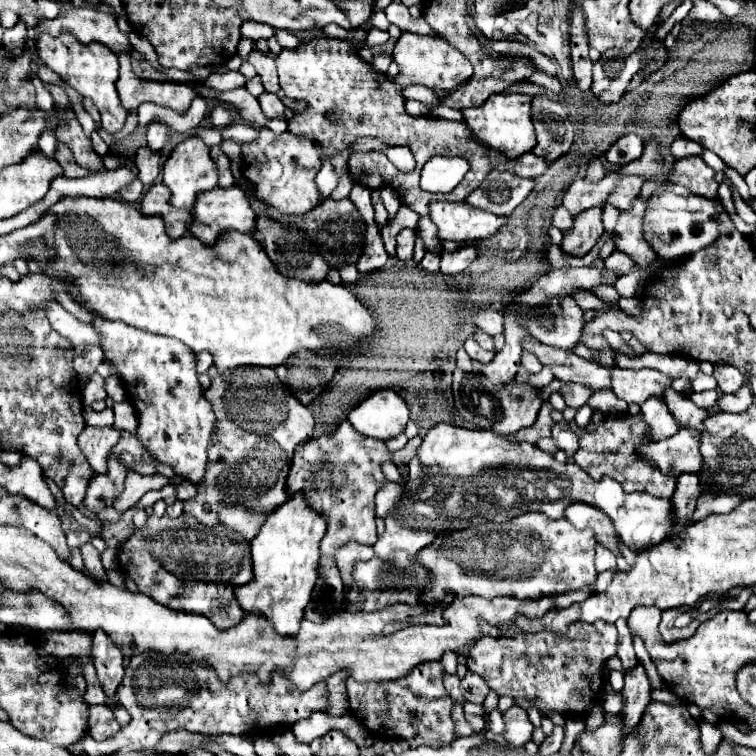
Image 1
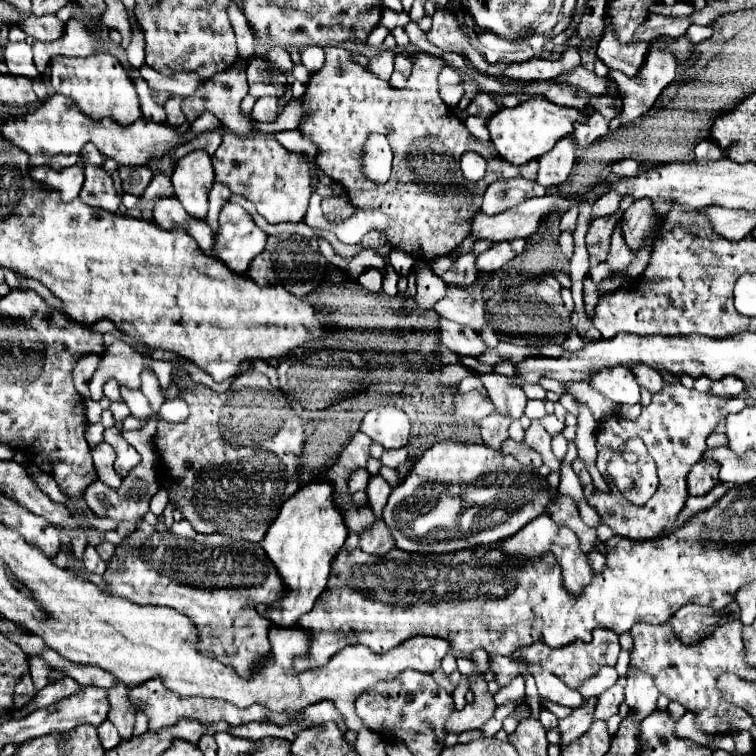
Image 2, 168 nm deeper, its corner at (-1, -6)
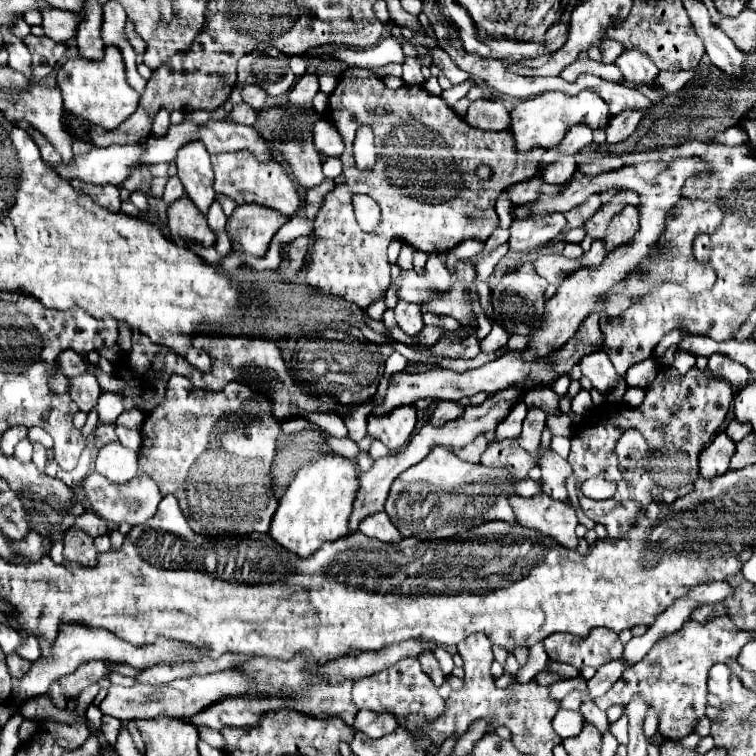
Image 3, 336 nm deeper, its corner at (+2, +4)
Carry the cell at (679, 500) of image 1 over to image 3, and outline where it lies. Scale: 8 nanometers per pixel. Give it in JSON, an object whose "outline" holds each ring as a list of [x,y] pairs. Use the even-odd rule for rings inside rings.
{"outline":[[[722,431],[700,453],[700,473],[706,479],[718,477],[730,469],[730,457],[734,455],[734,441]]]}

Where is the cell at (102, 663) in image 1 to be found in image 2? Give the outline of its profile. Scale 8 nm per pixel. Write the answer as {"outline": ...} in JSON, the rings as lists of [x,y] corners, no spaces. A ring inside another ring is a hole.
{"outline":[[[117,681],[113,687],[107,689],[107,701],[109,701],[109,721],[119,729],[119,735],[123,739],[129,739],[133,735],[135,711],[131,709],[127,687]]]}

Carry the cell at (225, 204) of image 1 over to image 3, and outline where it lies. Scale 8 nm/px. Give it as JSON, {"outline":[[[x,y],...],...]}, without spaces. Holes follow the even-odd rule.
{"outline":[[[240,205],[228,219],[226,231],[234,251],[262,257],[268,251],[272,237],[286,221],[288,219],[284,215],[272,209],[260,205]]]}

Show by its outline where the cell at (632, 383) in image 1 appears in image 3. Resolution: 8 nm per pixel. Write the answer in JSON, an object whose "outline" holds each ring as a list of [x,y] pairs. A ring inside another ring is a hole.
{"outline":[[[604,351],[590,353],[590,355],[582,357],[580,371],[582,371],[582,375],[586,375],[592,381],[592,387],[600,393],[608,391],[608,387],[614,387],[624,379],[624,377],[616,375],[614,365],[610,363],[610,359]]]}

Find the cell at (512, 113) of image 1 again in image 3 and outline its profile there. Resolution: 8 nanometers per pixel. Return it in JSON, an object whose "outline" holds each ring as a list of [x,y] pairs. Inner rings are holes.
{"outline":[[[580,91],[576,97],[564,95],[564,93],[542,93],[538,97],[520,101],[520,105],[512,111],[510,117],[512,117],[510,131],[516,137],[518,153],[526,153],[534,145],[556,147],[564,139],[564,135],[570,131],[572,125],[584,123],[590,129],[606,129],[612,119],[606,101],[602,101],[602,97],[598,97],[598,93],[594,91]]]}

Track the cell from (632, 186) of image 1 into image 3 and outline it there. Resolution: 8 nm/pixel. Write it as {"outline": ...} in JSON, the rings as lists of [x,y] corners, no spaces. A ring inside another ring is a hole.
{"outline":[[[594,195],[594,197],[590,197],[590,201],[586,201],[586,203],[574,207],[574,209],[568,211],[568,213],[564,213],[564,217],[566,217],[566,221],[568,221],[564,231],[570,231],[570,229],[574,229],[574,227],[582,227],[582,225],[600,209],[600,205],[602,205],[600,195]]]}

